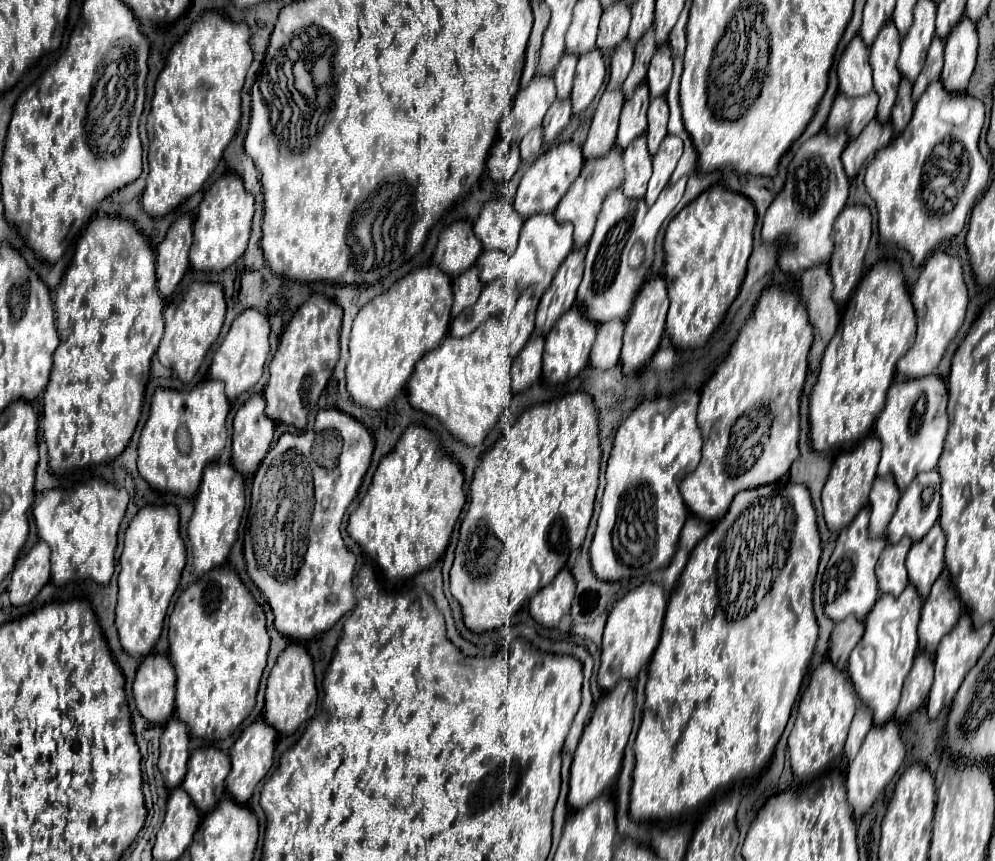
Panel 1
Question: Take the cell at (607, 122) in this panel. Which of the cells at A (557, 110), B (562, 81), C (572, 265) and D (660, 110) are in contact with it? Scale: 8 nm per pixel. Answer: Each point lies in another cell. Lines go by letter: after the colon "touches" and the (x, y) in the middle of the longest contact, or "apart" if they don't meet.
A: apart
B: apart
C: apart
D: apart

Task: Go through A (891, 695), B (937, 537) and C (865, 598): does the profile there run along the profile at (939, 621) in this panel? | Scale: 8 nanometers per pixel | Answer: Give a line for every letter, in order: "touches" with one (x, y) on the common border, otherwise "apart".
A: touches (918, 624)
B: touches (932, 584)
C: apart

